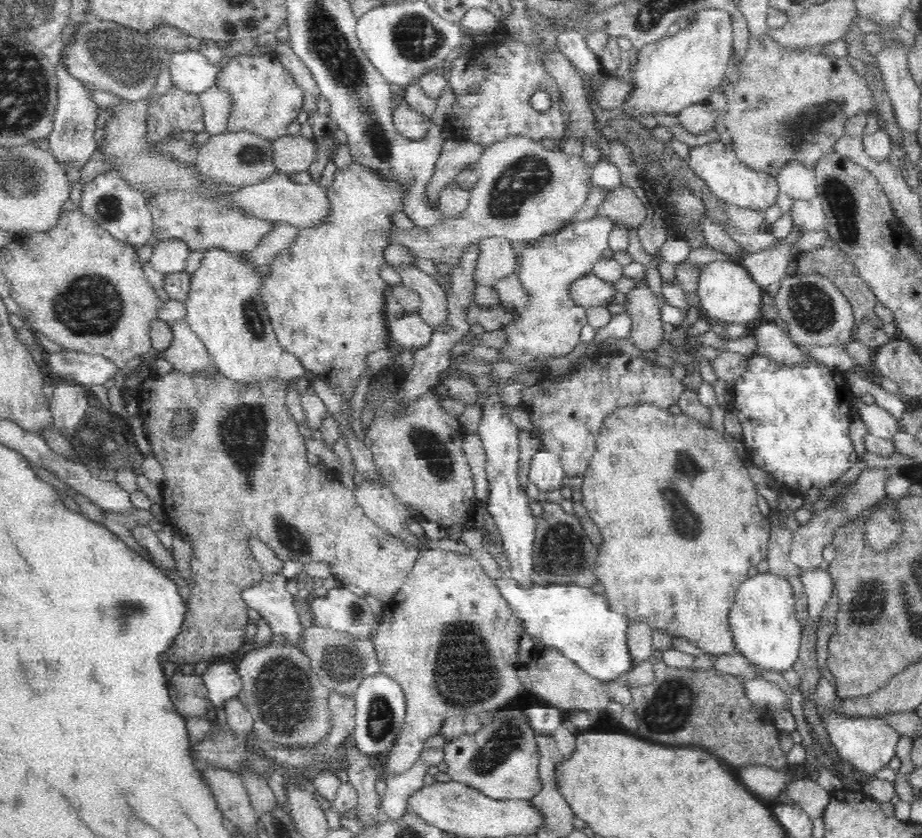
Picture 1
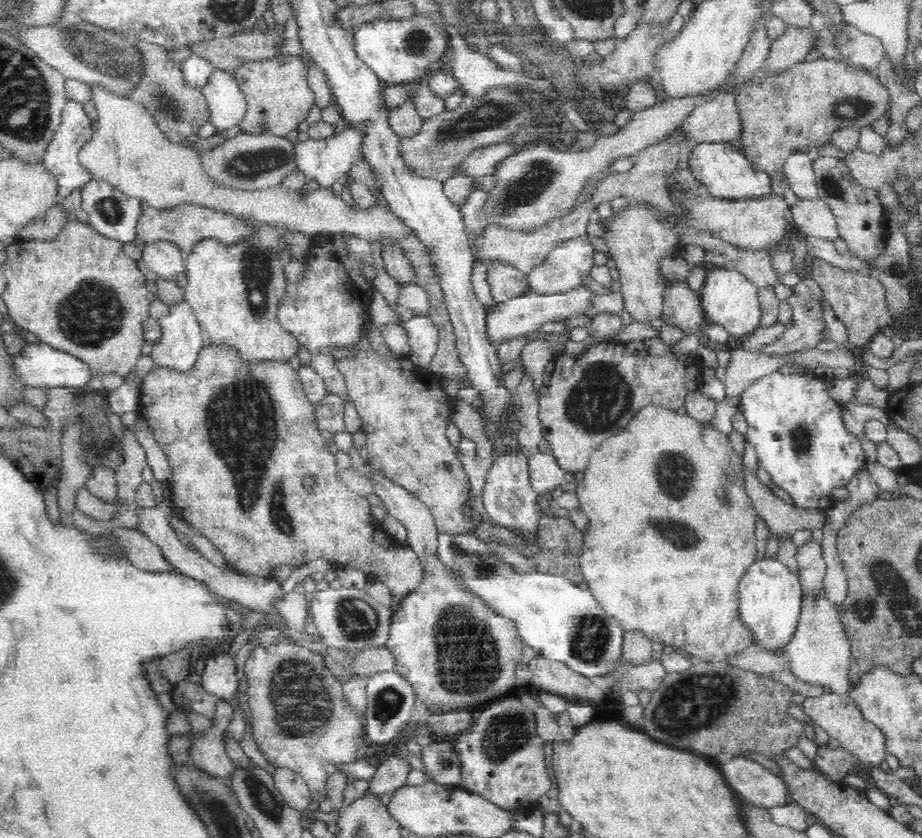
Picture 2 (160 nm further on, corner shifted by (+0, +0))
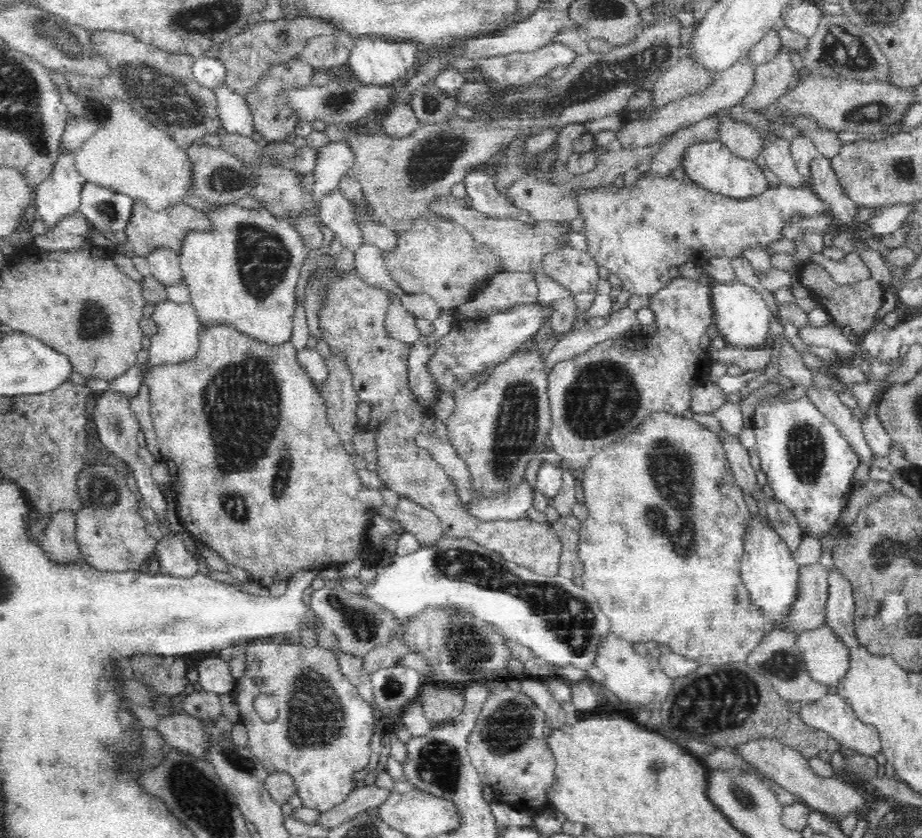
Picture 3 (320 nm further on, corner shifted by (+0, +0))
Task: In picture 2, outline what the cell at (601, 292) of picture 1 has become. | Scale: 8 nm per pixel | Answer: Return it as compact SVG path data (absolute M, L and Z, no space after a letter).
M582 284L568 292L546 294L528 291L516 298L495 303L486 315L488 338L494 346L498 347L506 340L518 338L530 332L539 332L540 327L546 322L560 322L566 318L583 314L584 310L592 308L597 295L594 289Z

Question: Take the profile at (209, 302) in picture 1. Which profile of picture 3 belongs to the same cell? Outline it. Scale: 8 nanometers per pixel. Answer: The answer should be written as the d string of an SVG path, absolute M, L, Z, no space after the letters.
M228 203L224 208L210 208L206 210L210 219L214 223L214 230L211 232L190 232L182 244L180 252L181 268L183 271L183 280L188 285L190 291L191 303L195 306L195 311L201 320L202 326L229 326L244 336L254 338L263 345L281 346L284 342L292 340L292 316L296 307L296 284L300 277L300 269L304 266L304 260L309 256L310 249L304 243L298 227L294 225L293 214L275 215L266 208L244 208L236 203Z

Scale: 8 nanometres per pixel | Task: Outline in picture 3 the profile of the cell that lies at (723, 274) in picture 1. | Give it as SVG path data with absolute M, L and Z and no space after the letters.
M734 279L727 283L712 283L710 294L713 322L725 342L734 346L750 348L770 345L767 336L772 313L760 292L756 291L754 287Z

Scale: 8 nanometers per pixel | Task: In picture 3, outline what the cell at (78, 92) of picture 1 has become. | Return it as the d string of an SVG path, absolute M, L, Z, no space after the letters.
M60 145L51 173L36 186L36 202L32 215L42 218L51 229L61 218L79 209L81 190L84 188L86 181L86 177L83 177L75 167L72 147Z

